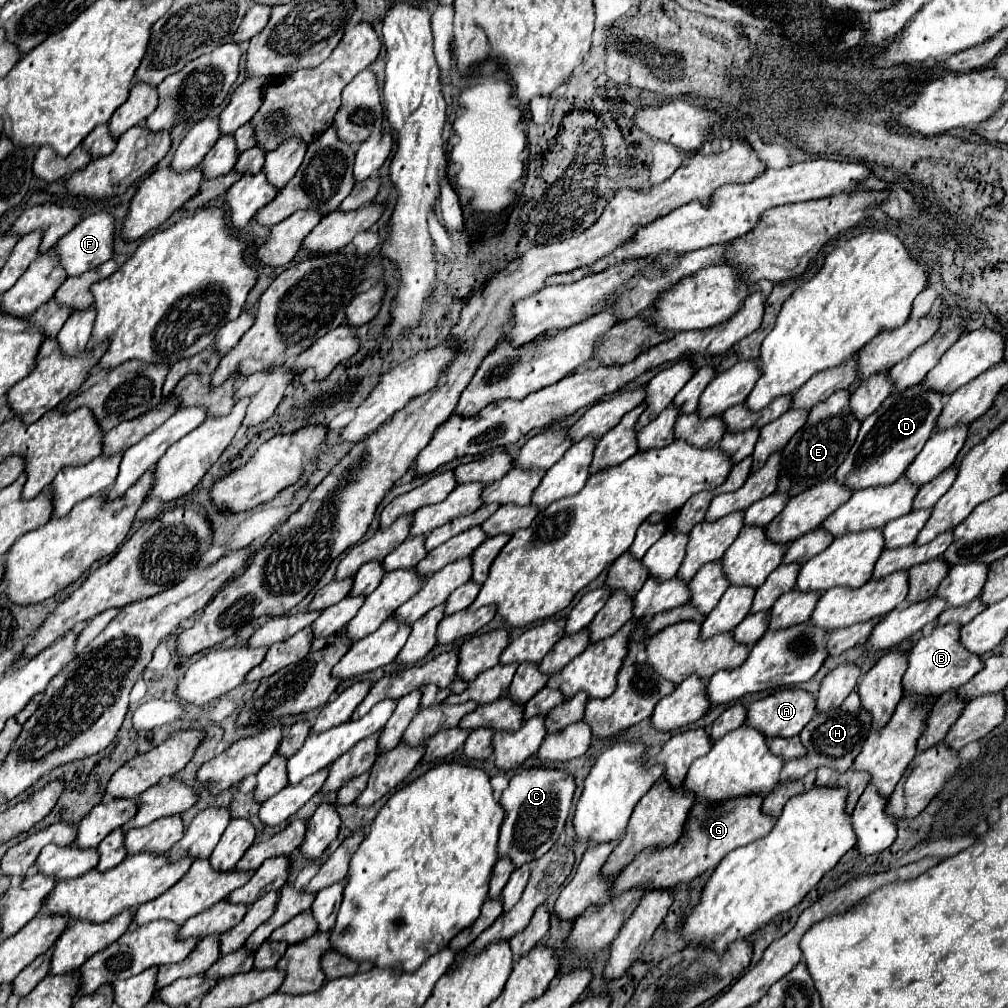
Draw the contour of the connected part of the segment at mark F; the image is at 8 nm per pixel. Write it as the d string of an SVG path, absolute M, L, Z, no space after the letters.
M107 211L93 213L57 243L57 255L67 275L81 275L113 255L115 219Z

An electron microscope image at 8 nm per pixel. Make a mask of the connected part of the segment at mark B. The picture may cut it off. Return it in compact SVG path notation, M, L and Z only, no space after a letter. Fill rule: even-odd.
M947 623L941 627L935 627L929 631L929 635L923 635L915 647L909 653L909 667L903 677L905 693L919 693L919 695L941 695L949 689L963 687L977 671L983 667L981 655L973 655L971 651L963 649L959 643L959 631L957 623Z

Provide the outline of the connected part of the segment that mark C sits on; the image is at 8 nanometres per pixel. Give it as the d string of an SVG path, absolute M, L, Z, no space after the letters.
M527 767L515 773L509 787L501 795L501 805L507 813L501 835L499 835L499 855L509 855L515 867L535 861L545 855L561 837L565 821L571 811L571 801L575 795L575 781L565 769L555 767Z

